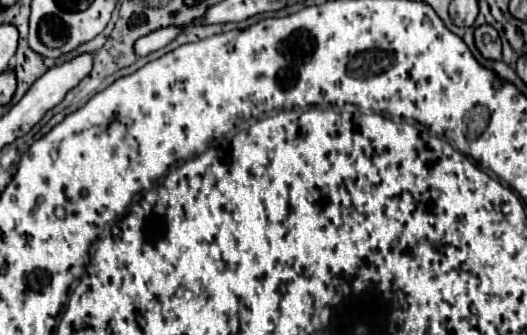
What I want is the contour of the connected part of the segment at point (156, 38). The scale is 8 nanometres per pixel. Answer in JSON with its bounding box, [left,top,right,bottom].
[134,26,182,56]

